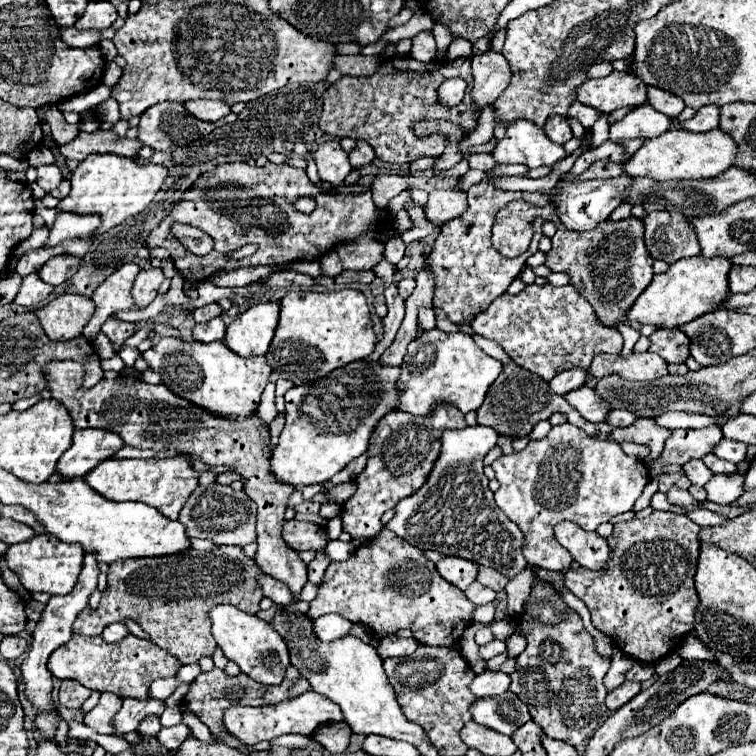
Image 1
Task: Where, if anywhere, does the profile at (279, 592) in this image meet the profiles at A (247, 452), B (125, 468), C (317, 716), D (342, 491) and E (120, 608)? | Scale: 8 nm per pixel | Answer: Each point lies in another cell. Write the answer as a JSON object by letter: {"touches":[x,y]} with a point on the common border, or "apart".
{"A":{"touches":[282,582]},"B":"apart","C":"apart","D":"apart","E":{"touches":[259,584]}}

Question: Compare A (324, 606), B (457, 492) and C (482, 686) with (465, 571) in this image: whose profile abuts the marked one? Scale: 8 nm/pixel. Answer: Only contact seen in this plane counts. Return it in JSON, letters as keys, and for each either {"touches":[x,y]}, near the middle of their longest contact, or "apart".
{"A":{"touches":[445,579]},"B":{"touches":[464,558]},"C":"apart"}

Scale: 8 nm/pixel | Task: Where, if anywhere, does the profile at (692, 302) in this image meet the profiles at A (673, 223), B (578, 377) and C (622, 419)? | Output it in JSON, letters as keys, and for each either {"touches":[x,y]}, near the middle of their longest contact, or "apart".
{"A":{"touches":[684,257]},"B":"apart","C":"apart"}

